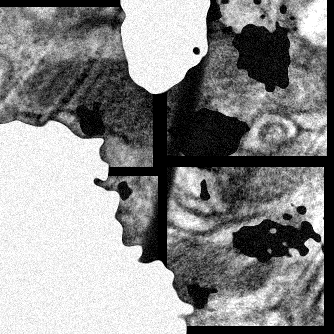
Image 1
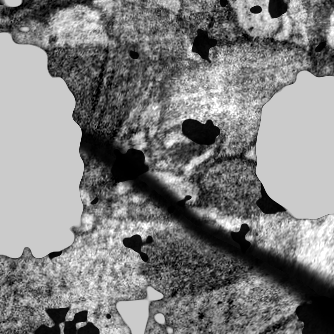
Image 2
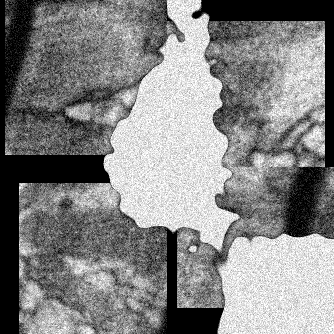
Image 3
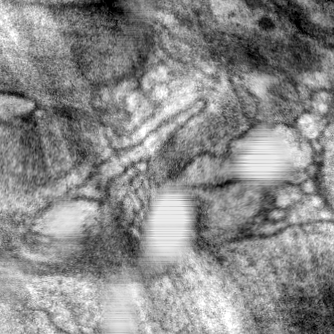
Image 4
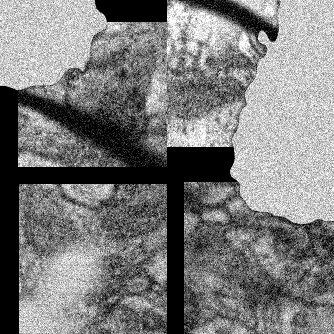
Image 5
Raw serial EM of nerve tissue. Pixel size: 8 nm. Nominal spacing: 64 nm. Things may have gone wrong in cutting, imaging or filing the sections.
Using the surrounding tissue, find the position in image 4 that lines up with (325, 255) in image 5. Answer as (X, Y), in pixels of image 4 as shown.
(294, 30)

